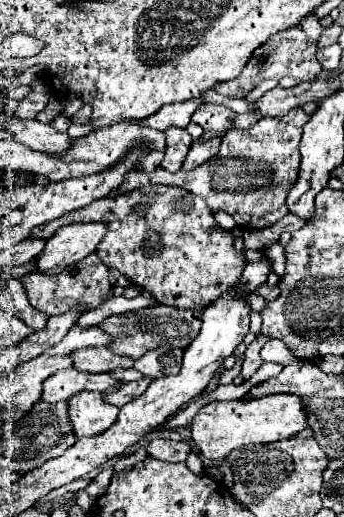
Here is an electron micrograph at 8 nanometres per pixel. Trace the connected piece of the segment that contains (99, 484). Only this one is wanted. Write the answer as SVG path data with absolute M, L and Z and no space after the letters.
M105 469L105 471L101 471L101 473L93 479L93 483L87 487L89 495L97 495L97 497L103 495L103 493L107 491L107 487L109 487L111 477L113 477L113 469Z

